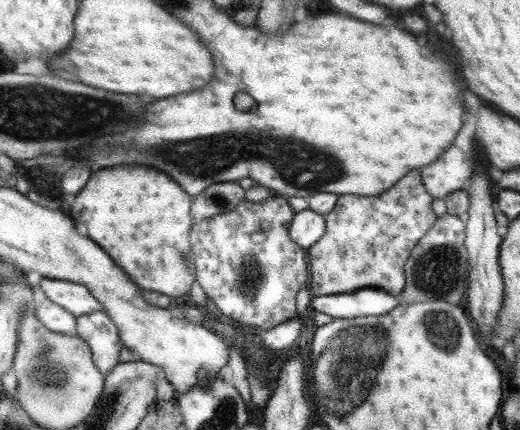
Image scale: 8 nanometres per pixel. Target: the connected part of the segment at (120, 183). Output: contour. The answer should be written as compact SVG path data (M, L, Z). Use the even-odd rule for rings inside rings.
M117 166L117 168L103 168L91 174L85 186L74 196L69 206L70 216L74 222L81 222L87 228L87 236L103 248L111 256L111 260L127 274L127 276L141 289L157 291L159 294L177 296L187 294L193 284L194 274L187 270L185 260L192 262L192 252L189 244L189 228L191 216L189 206L191 198L171 178L157 170L141 168L141 166Z

